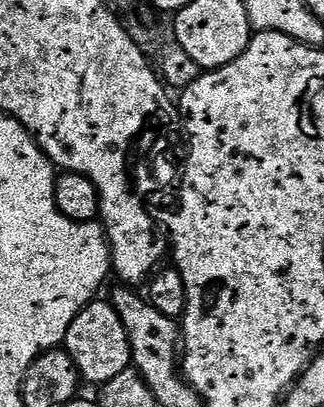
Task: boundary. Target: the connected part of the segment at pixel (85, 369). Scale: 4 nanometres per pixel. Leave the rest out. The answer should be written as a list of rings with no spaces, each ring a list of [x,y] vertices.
[[[108,300],[90,302],[72,320],[72,328],[68,328],[64,349],[72,356],[81,381],[95,382],[95,387],[102,387],[112,376],[131,369],[130,345],[128,332],[124,332],[124,320],[120,320],[120,312]]]

